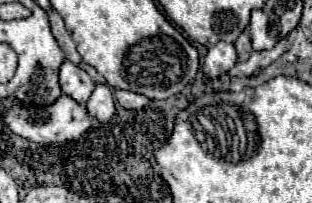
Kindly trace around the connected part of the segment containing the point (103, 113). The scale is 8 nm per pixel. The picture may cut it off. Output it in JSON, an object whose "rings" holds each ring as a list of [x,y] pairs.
{"rings":[[[99,84],[93,90],[93,94],[91,94],[91,98],[89,98],[89,102],[85,106],[87,106],[89,114],[93,118],[97,118],[99,122],[111,122],[113,116],[115,116],[115,100],[113,100],[113,94],[111,94],[109,86],[103,86],[103,84]]]}

